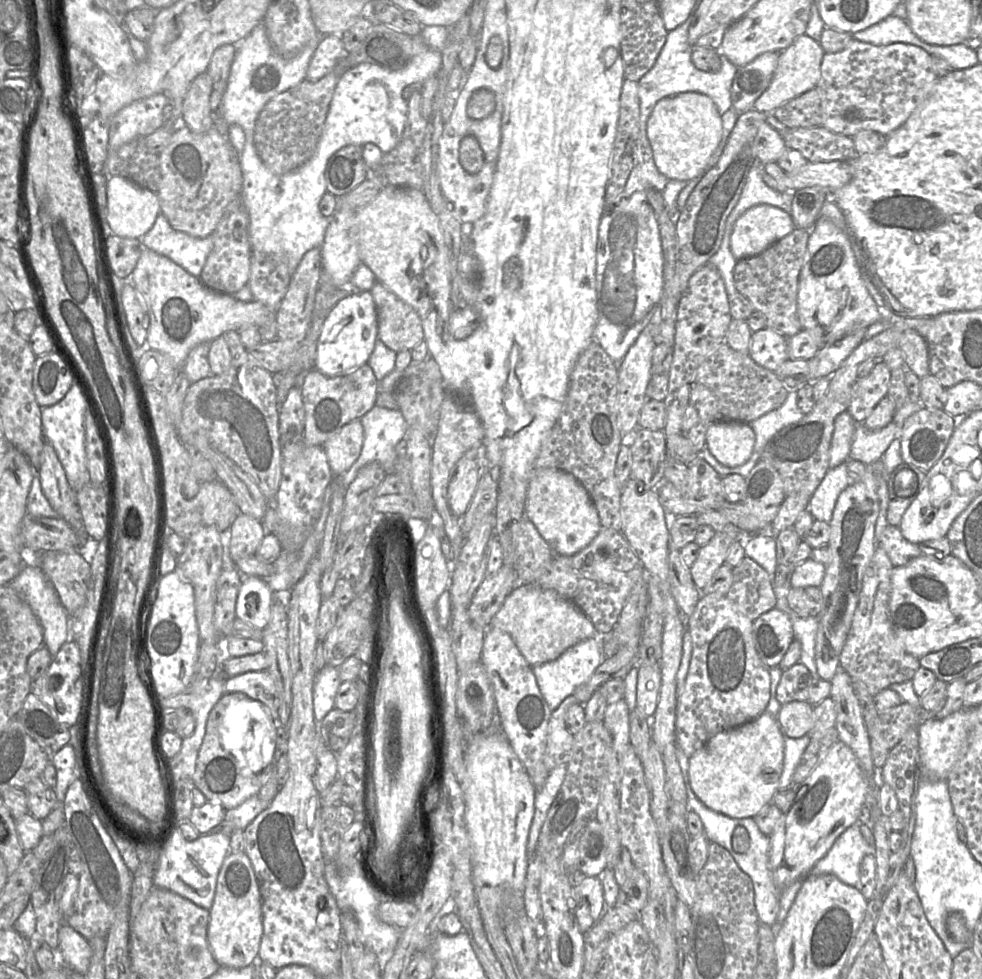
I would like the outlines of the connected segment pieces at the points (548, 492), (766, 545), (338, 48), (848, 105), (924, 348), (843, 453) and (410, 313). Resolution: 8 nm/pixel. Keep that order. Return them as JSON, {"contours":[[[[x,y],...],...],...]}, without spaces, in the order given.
{"contours":[[[[535,469],[527,486],[525,517],[559,556],[572,556],[588,546],[601,529],[597,509],[583,485],[570,473]]],[[[751,535],[743,540],[745,556],[757,562],[763,569],[767,571],[770,578],[773,580],[776,572],[777,552],[776,552],[776,538],[775,535]]],[[[336,34],[322,35],[311,58],[306,79],[317,81],[330,73],[344,53],[343,41]]],[[[853,39],[839,52],[824,52],[820,79],[816,85],[821,98],[822,126],[848,137],[853,137],[861,130],[872,130],[887,136],[909,119],[925,101],[939,79],[933,70],[932,56],[920,47],[905,43],[873,45]]],[[[905,330],[899,339],[898,348],[905,355],[905,369],[911,370],[920,379],[929,375],[928,346],[915,330]]],[[[848,411],[837,416],[830,446],[829,468],[834,468],[849,459],[851,443],[857,422]]],[[[380,282],[370,289],[376,314],[378,339],[398,353],[412,350],[424,341],[418,313]]]]}

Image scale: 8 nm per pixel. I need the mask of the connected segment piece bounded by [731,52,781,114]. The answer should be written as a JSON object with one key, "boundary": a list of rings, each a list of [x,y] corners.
{"boundary":[[[765,52],[737,67],[731,86],[732,107],[738,114],[754,108],[754,103],[770,85],[781,52]]]}

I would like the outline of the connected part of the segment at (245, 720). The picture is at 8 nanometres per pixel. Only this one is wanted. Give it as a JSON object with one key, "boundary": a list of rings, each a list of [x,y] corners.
{"boundary":[[[238,692],[225,693],[212,708],[193,775],[194,786],[204,794],[207,802],[219,803],[225,810],[234,809],[250,797],[257,795],[262,785],[268,780],[277,759],[278,723],[271,718],[271,714],[267,705]]]}

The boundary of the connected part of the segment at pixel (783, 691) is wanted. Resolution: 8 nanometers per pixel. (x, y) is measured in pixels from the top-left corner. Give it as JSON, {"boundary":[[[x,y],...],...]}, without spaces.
{"boundary":[[[800,662],[796,663],[783,671],[776,698],[781,705],[792,701],[808,702],[809,692],[814,683],[807,667]]]}

